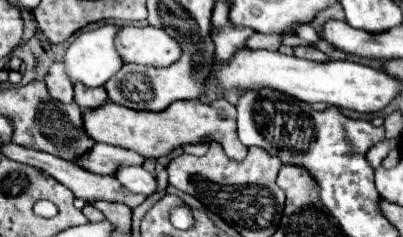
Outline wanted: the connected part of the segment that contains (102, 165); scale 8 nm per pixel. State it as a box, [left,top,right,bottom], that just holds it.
[78,143,146,175]

